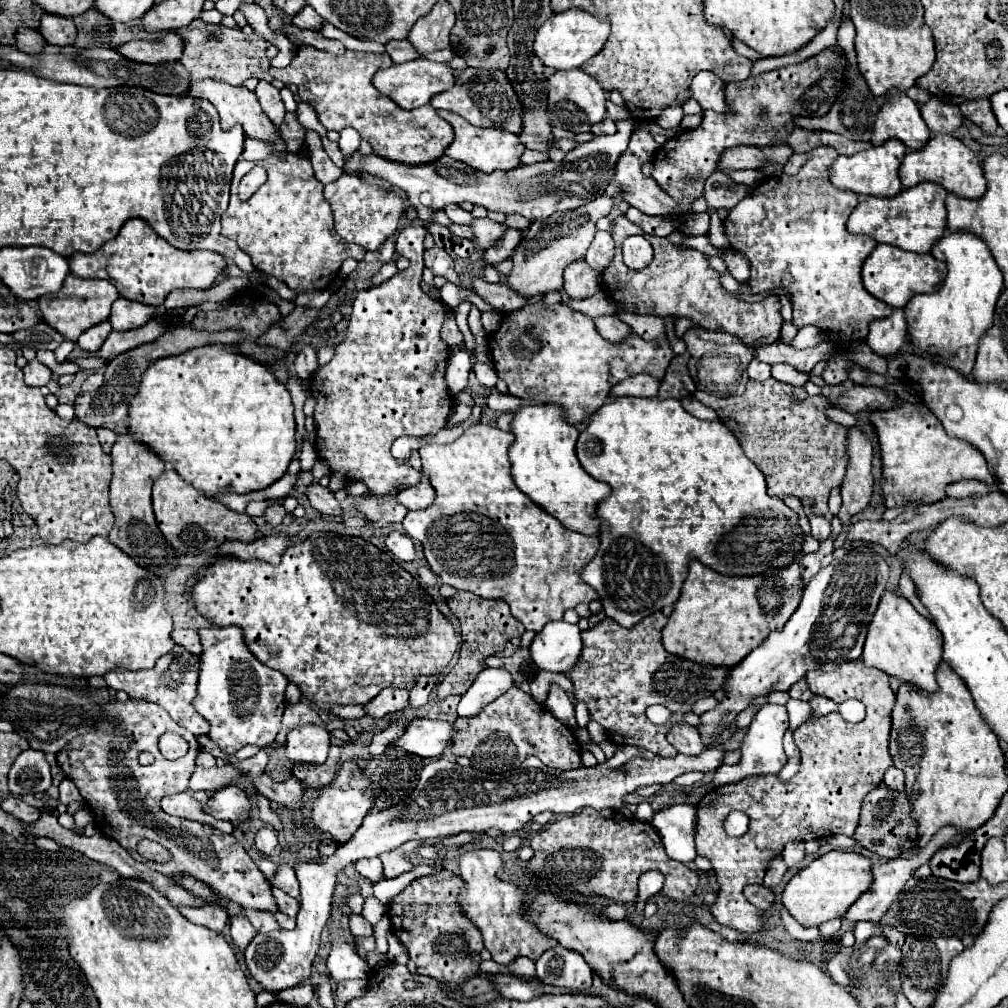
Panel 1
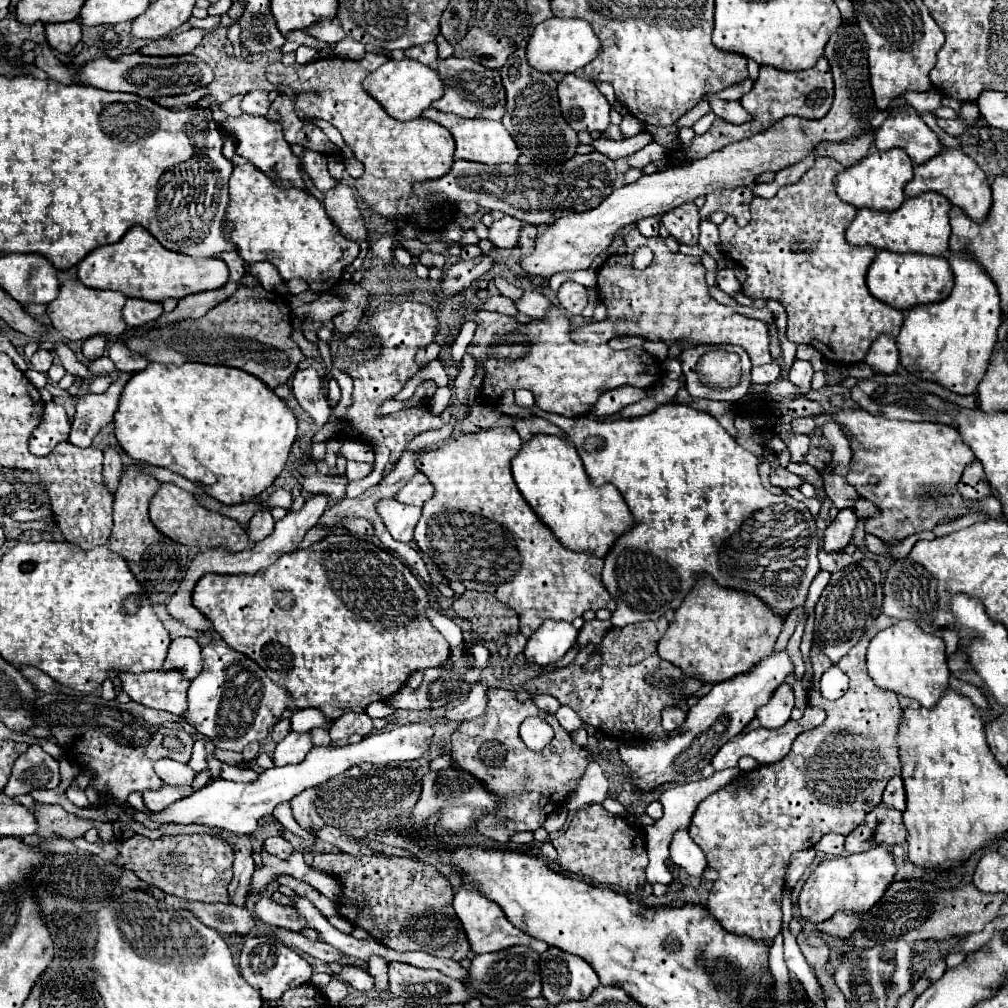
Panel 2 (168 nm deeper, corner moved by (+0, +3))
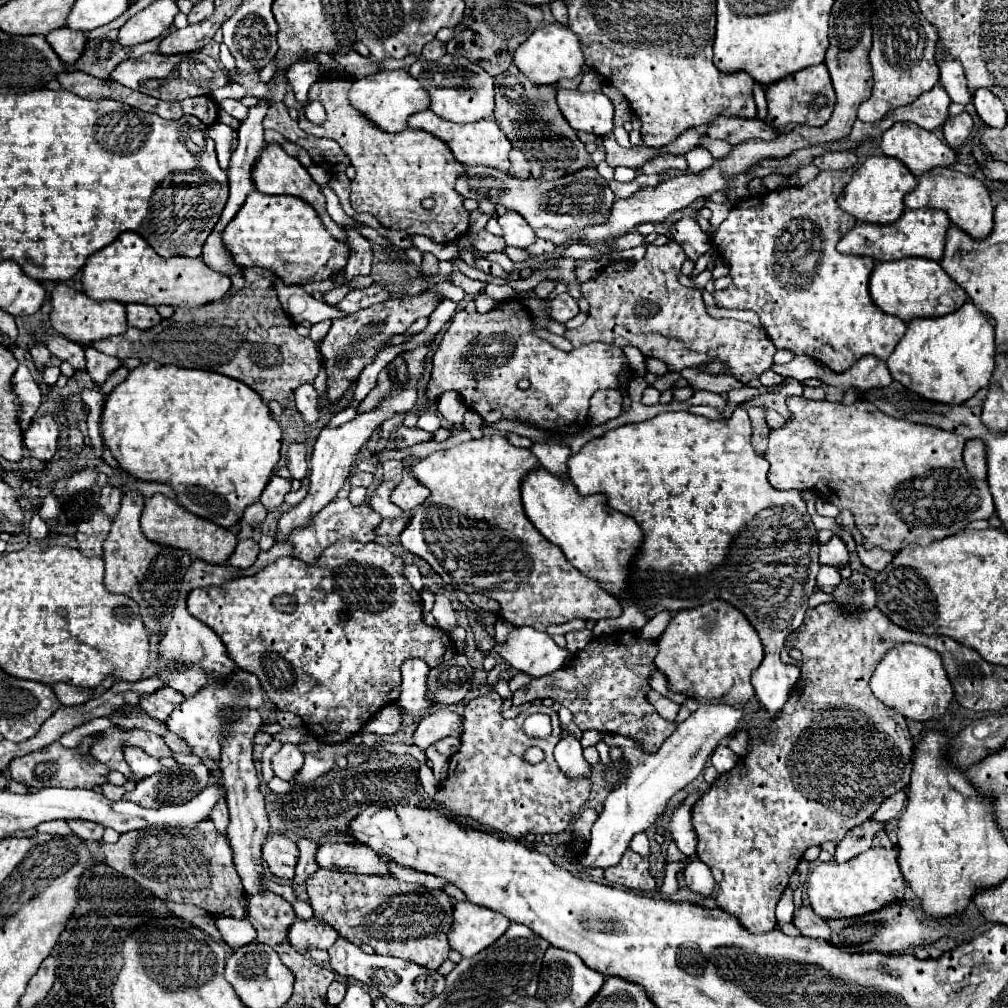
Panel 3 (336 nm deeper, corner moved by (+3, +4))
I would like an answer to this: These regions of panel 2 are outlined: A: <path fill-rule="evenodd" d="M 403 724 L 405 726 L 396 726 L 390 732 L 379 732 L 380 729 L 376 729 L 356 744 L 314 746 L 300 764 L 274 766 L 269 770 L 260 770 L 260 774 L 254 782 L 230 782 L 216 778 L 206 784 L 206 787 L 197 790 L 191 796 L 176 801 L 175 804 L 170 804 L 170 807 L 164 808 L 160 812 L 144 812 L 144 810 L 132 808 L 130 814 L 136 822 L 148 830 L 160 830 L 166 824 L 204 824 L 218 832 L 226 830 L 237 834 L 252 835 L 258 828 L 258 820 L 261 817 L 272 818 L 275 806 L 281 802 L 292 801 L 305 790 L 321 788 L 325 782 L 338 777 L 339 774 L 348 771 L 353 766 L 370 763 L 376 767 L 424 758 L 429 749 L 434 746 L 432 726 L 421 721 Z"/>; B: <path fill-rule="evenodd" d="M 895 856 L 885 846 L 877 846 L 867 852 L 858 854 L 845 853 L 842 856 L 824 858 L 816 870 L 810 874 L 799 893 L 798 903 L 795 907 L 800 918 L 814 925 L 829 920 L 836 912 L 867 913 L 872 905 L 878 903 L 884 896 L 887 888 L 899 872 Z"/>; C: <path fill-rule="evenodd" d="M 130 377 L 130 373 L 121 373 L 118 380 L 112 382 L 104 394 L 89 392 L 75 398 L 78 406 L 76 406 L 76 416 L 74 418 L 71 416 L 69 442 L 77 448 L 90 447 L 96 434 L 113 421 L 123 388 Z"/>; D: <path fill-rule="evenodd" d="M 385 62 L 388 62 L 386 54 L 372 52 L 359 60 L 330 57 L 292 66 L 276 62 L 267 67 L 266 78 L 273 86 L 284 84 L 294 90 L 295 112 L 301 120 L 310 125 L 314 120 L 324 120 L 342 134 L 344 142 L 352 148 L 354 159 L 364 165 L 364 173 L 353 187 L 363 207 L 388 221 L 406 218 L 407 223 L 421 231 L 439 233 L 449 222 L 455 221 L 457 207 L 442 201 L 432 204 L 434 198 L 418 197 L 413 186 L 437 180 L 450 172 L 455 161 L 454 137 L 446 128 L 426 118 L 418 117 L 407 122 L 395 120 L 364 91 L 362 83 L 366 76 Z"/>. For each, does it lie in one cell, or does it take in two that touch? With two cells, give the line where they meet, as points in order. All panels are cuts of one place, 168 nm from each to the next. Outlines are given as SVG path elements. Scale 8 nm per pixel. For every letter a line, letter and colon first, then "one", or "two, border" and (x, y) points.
A: one
B: one
C: one
D: one

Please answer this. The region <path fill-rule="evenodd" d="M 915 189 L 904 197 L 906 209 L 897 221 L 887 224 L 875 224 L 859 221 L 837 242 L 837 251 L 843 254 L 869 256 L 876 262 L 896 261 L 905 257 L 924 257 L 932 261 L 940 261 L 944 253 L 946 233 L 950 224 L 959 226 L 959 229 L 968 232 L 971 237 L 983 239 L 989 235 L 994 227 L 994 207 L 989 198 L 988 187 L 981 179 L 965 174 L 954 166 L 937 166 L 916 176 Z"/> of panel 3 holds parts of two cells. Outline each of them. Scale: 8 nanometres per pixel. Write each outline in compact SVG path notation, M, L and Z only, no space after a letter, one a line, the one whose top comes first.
M937 166L916 176L915 189L907 193L904 203L909 209L931 207L947 213L952 224L959 229L968 232L971 237L983 239L989 235L994 227L994 207L989 198L988 187L985 187L981 179L965 174L954 166Z
M929 206L919 209L906 209L897 221L875 224L859 221L837 242L837 251L843 254L869 256L876 262L896 261L905 257L924 257L940 261L944 253L946 233L952 221L947 213Z

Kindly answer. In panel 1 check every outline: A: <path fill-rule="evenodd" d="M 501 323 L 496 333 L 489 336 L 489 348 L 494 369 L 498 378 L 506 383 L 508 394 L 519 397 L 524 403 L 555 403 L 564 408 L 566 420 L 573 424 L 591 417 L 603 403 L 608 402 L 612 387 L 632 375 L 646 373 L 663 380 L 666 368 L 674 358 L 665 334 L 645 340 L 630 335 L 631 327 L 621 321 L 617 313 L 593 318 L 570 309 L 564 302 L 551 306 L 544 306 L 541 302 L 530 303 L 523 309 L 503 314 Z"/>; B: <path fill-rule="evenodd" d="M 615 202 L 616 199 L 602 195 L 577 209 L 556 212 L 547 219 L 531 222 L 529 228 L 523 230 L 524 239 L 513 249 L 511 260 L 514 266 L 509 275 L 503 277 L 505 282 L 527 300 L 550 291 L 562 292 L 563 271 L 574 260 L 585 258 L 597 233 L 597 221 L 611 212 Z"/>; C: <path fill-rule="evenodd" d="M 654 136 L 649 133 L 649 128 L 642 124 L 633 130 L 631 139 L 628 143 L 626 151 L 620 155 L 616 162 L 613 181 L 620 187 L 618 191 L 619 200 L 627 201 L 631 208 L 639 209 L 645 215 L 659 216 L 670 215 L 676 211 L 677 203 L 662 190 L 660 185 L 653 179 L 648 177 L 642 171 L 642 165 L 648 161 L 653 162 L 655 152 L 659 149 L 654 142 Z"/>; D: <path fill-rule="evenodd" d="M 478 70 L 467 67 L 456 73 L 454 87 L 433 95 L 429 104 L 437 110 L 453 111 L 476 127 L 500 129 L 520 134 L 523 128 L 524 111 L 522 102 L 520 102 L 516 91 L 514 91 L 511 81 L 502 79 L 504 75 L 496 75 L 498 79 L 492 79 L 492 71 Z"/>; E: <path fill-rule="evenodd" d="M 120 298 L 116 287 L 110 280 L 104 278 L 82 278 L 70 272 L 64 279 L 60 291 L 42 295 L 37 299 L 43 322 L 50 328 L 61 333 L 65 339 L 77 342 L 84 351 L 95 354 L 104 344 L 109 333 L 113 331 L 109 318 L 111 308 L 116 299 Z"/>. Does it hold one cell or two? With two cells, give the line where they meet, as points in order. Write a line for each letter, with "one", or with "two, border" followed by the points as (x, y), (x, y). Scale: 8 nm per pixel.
A: two, border (594, 318), (595, 328), (610, 341), (621, 340), (629, 334)
B: one
C: one
D: one
E: two, border (108, 320), (101, 320), (86, 328), (77, 338), (77, 342)

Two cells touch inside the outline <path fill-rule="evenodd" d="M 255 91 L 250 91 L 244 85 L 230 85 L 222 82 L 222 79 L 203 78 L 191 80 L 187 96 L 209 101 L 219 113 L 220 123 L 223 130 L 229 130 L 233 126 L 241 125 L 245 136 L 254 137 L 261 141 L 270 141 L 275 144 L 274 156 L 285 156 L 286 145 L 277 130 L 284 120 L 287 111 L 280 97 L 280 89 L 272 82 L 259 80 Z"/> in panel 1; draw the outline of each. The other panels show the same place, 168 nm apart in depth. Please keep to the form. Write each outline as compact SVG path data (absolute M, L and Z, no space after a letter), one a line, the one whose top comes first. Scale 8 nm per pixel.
M203 78L191 80L187 96L209 101L219 113L220 123L223 130L229 130L233 126L241 125L245 136L254 137L261 141L270 141L275 144L274 156L285 156L287 153L286 145L280 138L279 131L275 128L270 118L264 114L256 93L248 90L244 85L230 85L222 82L222 79Z
M259 80L257 85L254 93L256 93L258 102L260 102L264 114L270 118L277 129L284 120L285 113L287 113L280 97L280 89L266 80Z

